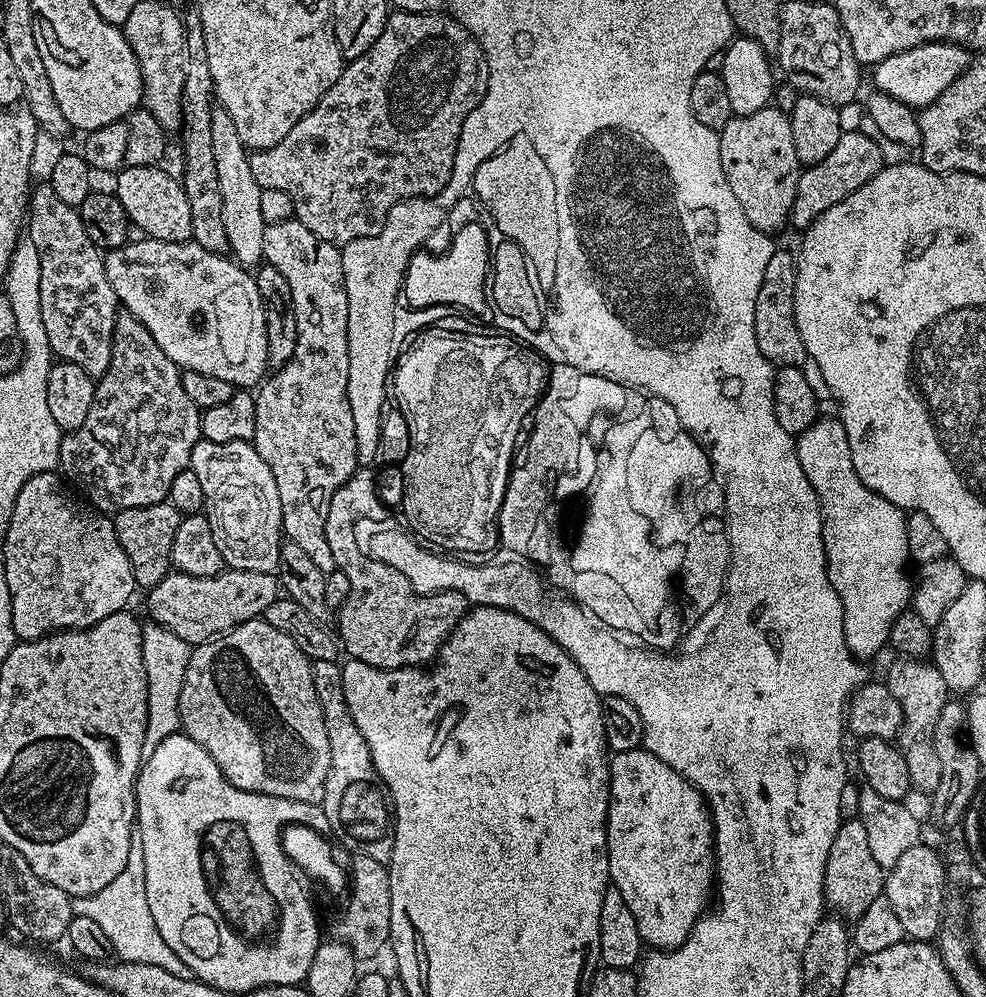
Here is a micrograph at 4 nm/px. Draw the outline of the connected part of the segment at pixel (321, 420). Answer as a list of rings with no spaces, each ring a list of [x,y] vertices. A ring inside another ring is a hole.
[[[293,218],[286,222],[265,224],[262,250],[266,263],[274,266],[274,270],[282,270],[290,286],[290,311],[298,326],[298,346],[294,346],[294,358],[290,358],[286,366],[275,369],[259,385],[254,418],[256,429],[251,443],[255,444],[260,457],[270,466],[274,482],[278,482],[284,536],[293,540],[318,565],[318,570],[327,574],[337,571],[337,567],[334,554],[330,554],[330,542],[326,542],[326,514],[334,494],[355,474],[358,467],[354,414],[350,414],[347,397],[350,349],[347,345],[347,298],[340,248],[318,238],[314,230],[306,230],[300,220]]]

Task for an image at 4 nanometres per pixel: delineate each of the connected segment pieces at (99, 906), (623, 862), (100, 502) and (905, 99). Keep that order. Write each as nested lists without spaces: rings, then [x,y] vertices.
[[[133,835],[130,842],[130,858],[126,858],[126,866],[122,866],[122,874],[109,882],[98,894],[78,896],[72,901],[72,910],[82,918],[91,918],[98,922],[99,928],[110,937],[113,953],[125,964],[145,964],[146,966],[162,966],[170,974],[183,980],[193,979],[192,971],[166,946],[162,934],[158,934],[158,926],[154,926],[154,914],[150,914],[150,906],[146,903],[146,858],[142,858],[142,838]]]
[[[643,746],[634,750],[617,752],[608,762],[608,878],[611,887],[622,894],[626,906],[630,906],[630,914],[634,914],[634,922],[638,922],[638,934],[645,945],[649,944],[652,950],[671,950],[682,946],[686,938],[691,934],[693,926],[699,922],[710,904],[710,897],[714,892],[714,881],[716,879],[716,846],[712,830],[712,818],[703,794],[678,770],[666,766],[654,754],[647,752]]]
[[[121,311],[114,326],[110,366],[99,377],[90,414],[78,430],[60,441],[59,471],[73,485],[84,488],[83,495],[92,507],[115,514],[121,508],[168,500],[174,478],[191,465],[194,446],[202,439],[202,410],[182,390],[180,374],[181,369],[162,354],[150,330]]]
[[[935,40],[929,44],[919,44],[910,50],[902,50],[902,54],[894,54],[881,64],[875,65],[872,76],[875,91],[884,92],[890,98],[898,98],[906,106],[914,110],[925,108],[954,78],[963,74],[970,63],[969,49],[959,44],[950,44],[947,40]]]

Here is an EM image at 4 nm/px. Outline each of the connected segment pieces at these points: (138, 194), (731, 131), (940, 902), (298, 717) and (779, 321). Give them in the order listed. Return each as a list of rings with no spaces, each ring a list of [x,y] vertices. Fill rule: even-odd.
[[[130,166],[120,169],[114,176],[114,180],[116,180],[114,194],[122,202],[129,221],[144,230],[147,239],[161,240],[162,242],[191,241],[190,202],[186,202],[183,183],[177,177],[175,180],[170,173],[163,172],[162,169],[163,167],[160,166]]]
[[[769,106],[754,114],[733,116],[719,133],[722,170],[726,174],[726,182],[730,182],[730,190],[734,190],[734,198],[738,198],[738,206],[742,206],[742,214],[746,214],[746,218],[758,230],[776,234],[783,224],[789,223],[794,194],[798,190],[798,178],[802,171],[798,150],[794,150],[790,116],[778,108]]]
[[[927,842],[910,846],[910,850],[902,853],[902,858],[898,858],[898,862],[887,869],[882,894],[890,902],[890,906],[894,906],[907,939],[932,942],[939,937],[942,913],[946,908],[944,888],[946,889],[945,863],[941,853],[936,853]]]
[[[262,618],[252,619],[240,624],[215,639],[205,641],[193,647],[190,662],[186,666],[186,678],[182,682],[180,695],[180,726],[184,735],[189,736],[222,770],[224,779],[229,780],[238,790],[266,794],[274,798],[286,798],[294,802],[323,805],[326,790],[326,774],[330,770],[330,738],[326,738],[326,722],[322,718],[322,706],[318,702],[318,694],[314,690],[312,677],[312,661],[302,649],[282,630],[274,630]]]
[[[776,251],[766,265],[766,270],[762,274],[762,286],[758,290],[758,302],[754,302],[754,330],[756,331],[756,341],[758,350],[776,368],[798,368],[808,360],[808,352],[804,349],[802,334],[798,334],[798,326],[794,318],[794,286],[796,285],[796,258],[790,251]]]

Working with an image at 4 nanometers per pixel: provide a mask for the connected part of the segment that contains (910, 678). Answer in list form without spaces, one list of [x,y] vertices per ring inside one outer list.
[[[896,658],[888,668],[886,677],[888,688],[898,698],[898,706],[902,706],[902,726],[898,737],[900,753],[906,758],[906,770],[910,770],[912,787],[918,793],[931,794],[936,791],[938,781],[942,779],[942,762],[938,762],[938,753],[934,751],[934,722],[938,722],[938,714],[942,706],[950,698],[946,682],[942,682],[942,674],[938,674],[936,665],[924,658]]]

